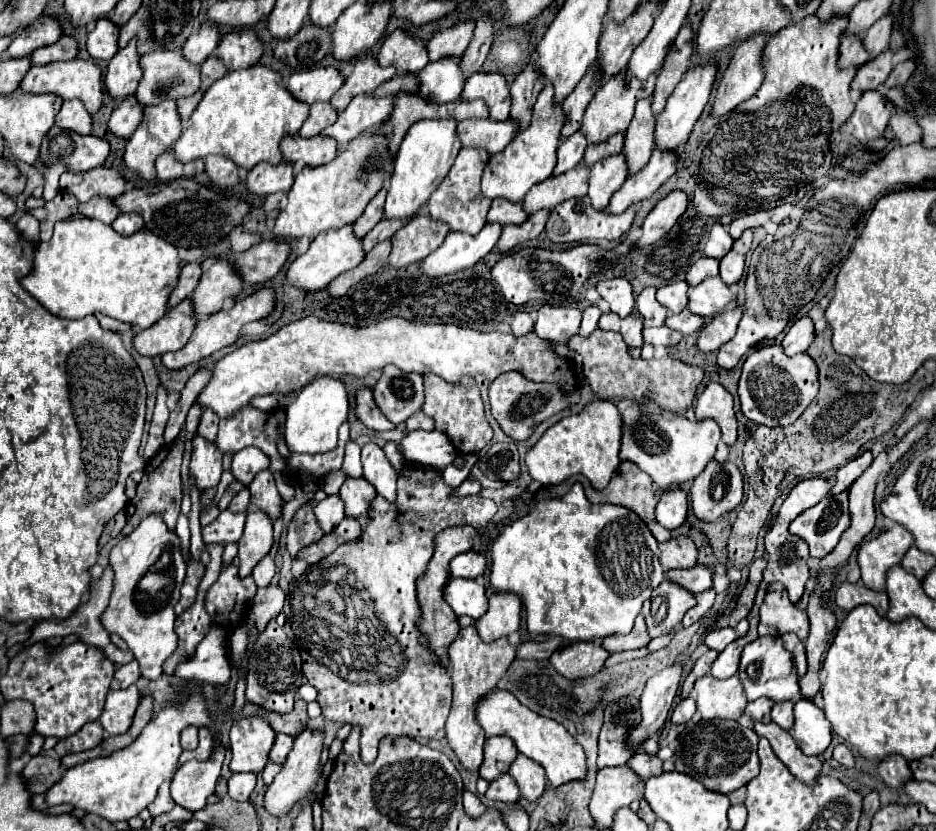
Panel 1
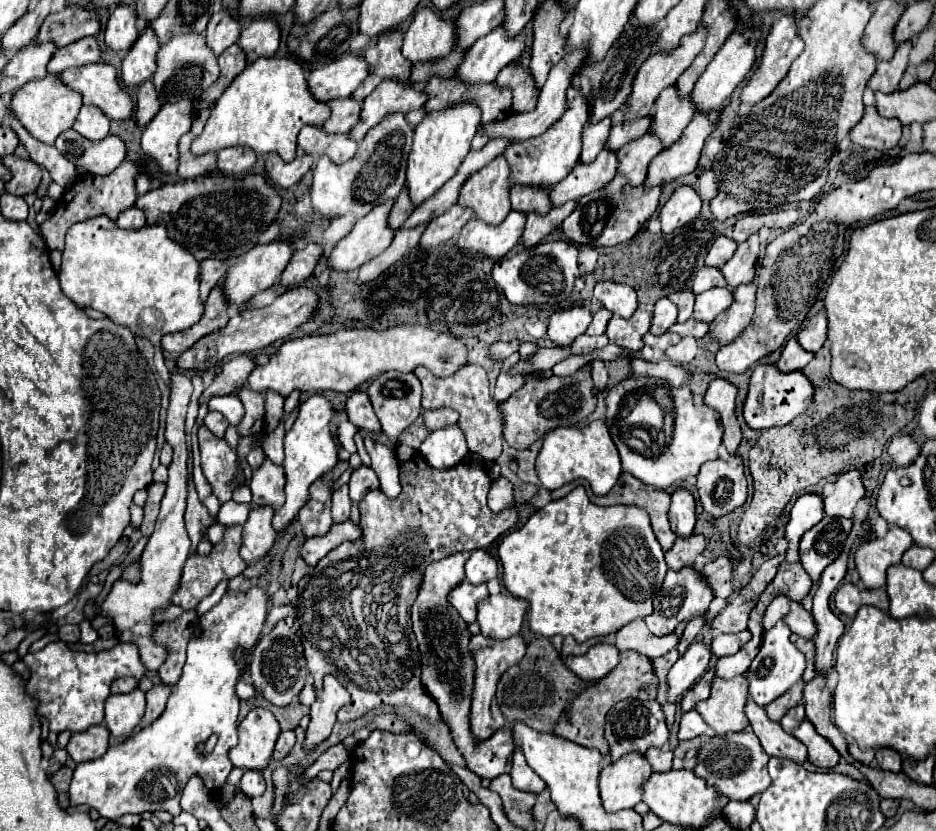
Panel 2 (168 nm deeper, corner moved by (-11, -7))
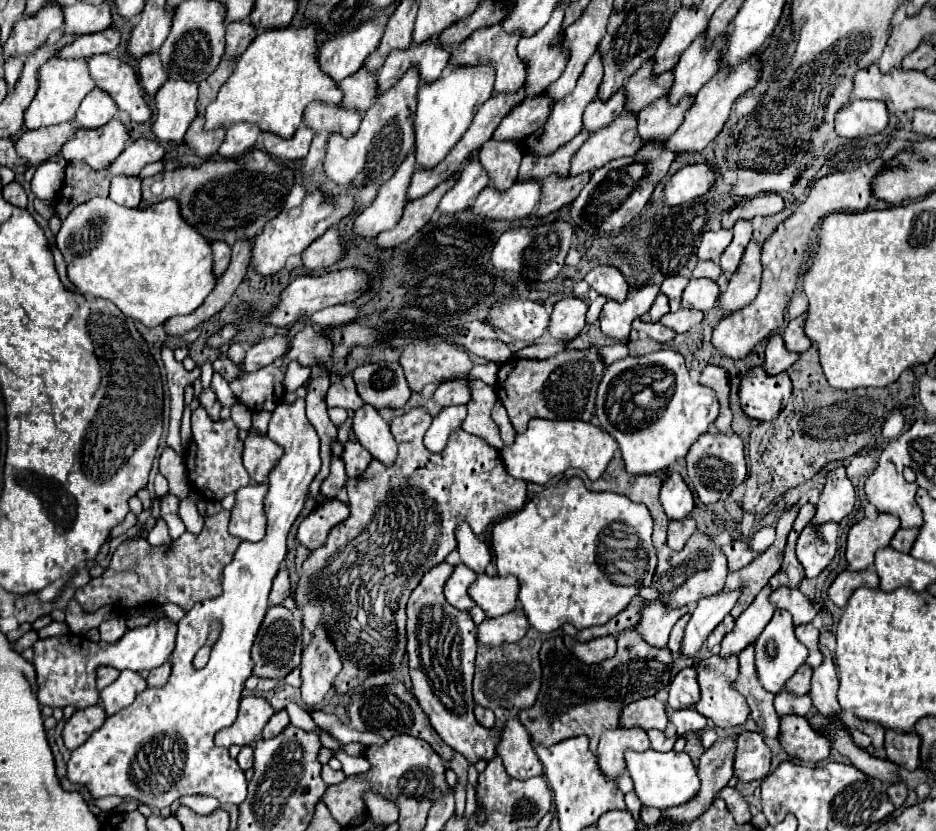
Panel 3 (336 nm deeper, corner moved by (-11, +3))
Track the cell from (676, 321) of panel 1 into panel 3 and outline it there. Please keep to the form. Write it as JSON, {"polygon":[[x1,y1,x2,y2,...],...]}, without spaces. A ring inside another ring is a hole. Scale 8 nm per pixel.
{"polygon":[[680,308,678,312,668,312,660,318,660,322,676,332,688,332,692,326,702,322,702,312,700,310,686,310]]}

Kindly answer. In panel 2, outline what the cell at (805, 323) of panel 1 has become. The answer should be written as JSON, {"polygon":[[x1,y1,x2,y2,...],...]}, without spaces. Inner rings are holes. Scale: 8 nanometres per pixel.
{"polygon":[[790,338,784,346,782,346,782,354,776,362,776,368,780,372,796,372,802,370,814,354,808,354,806,350,800,350,800,344,796,342,796,338]]}

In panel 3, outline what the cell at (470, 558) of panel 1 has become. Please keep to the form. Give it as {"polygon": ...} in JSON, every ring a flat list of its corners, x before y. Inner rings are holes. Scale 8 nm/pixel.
{"polygon":[[464,522,456,528,456,538,458,538,458,552,462,558,462,564,466,564,476,574,484,574,486,566,492,562,490,548]]}

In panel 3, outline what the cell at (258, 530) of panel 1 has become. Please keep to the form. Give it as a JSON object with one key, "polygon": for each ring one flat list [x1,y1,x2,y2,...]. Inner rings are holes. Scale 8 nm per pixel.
{"polygon":[[250,484,236,492,236,504,232,508,230,534,240,540,256,542,266,532,264,520,264,496,268,484]]}

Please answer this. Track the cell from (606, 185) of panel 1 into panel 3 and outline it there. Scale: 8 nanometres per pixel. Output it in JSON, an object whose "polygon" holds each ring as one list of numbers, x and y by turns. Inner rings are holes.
{"polygon":[[666,96,650,104,638,114,638,134,644,144,652,140,668,140,684,120,686,108,690,108,692,98,682,100,678,106,670,106]]}

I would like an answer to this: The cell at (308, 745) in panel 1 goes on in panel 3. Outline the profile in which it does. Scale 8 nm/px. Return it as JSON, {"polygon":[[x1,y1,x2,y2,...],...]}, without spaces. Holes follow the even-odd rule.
{"polygon":[[318,628,302,654,302,700,308,710,316,710,328,690,334,686,336,676,342,670,340,656,328,640,324,628]]}

